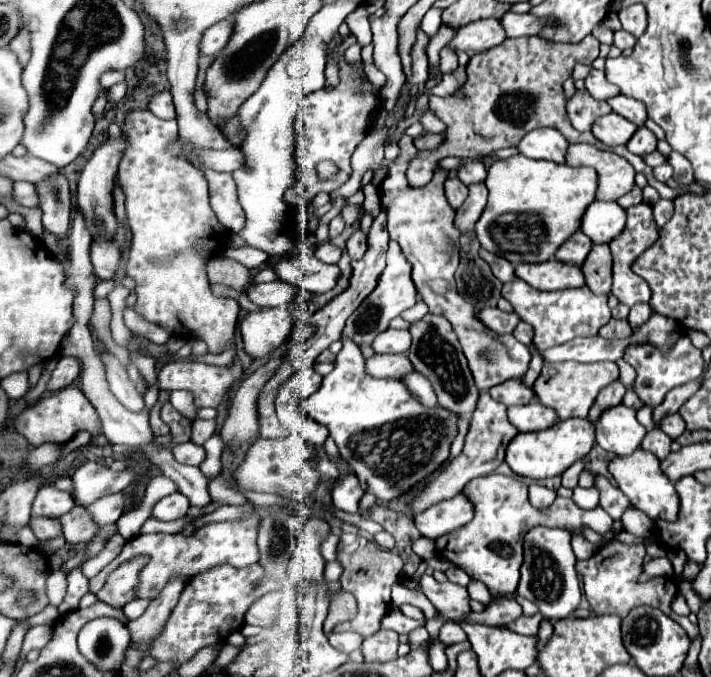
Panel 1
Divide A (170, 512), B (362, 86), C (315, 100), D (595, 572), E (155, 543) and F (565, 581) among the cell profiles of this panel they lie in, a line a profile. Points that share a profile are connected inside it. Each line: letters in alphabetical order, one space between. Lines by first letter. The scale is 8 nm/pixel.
A
B C
D
E
F

